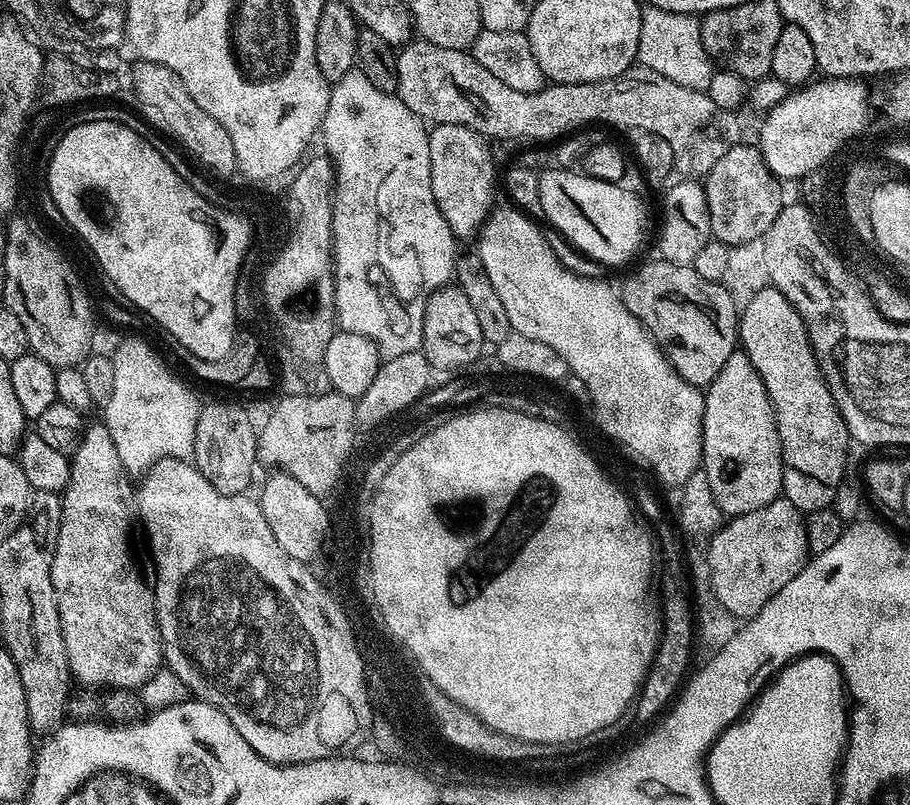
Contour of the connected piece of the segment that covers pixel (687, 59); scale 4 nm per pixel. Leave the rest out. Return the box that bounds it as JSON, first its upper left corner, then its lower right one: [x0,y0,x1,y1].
[638,6,714,92]

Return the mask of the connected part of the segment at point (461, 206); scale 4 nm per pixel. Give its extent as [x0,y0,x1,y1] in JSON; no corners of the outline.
[429,124,498,238]

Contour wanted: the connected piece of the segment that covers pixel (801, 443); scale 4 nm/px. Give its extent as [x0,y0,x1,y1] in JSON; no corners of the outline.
[738,286,850,514]

